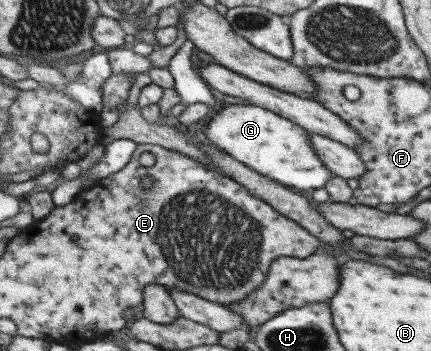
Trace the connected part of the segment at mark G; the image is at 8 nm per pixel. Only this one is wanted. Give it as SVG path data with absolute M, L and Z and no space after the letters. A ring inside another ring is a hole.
M227 105L207 122L205 135L214 145L246 163L254 172L283 186L298 190L322 188L333 176L309 144L310 133L294 121L256 105Z

